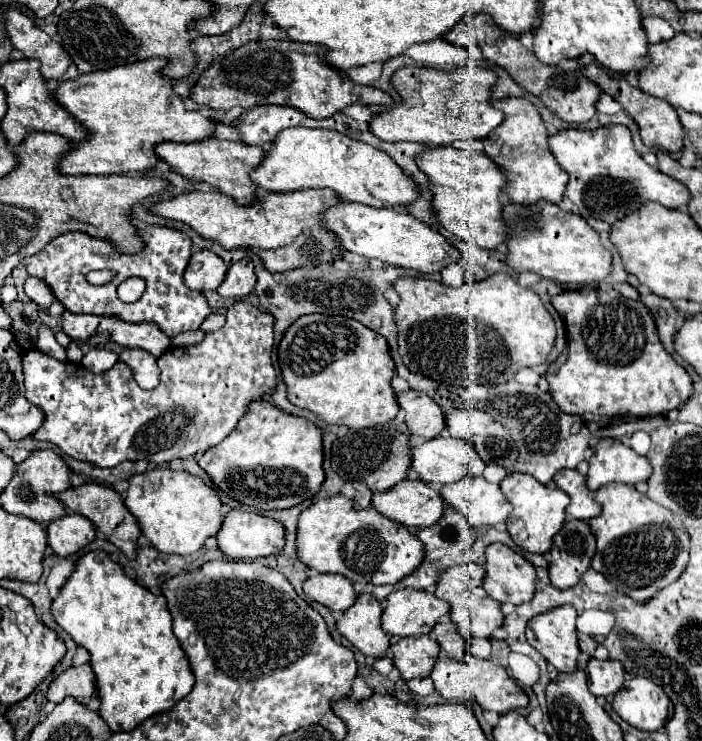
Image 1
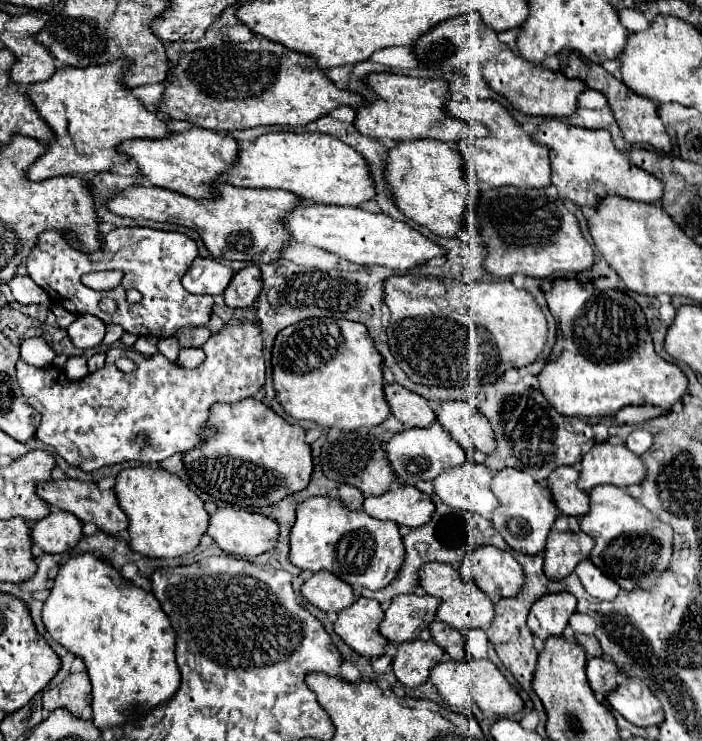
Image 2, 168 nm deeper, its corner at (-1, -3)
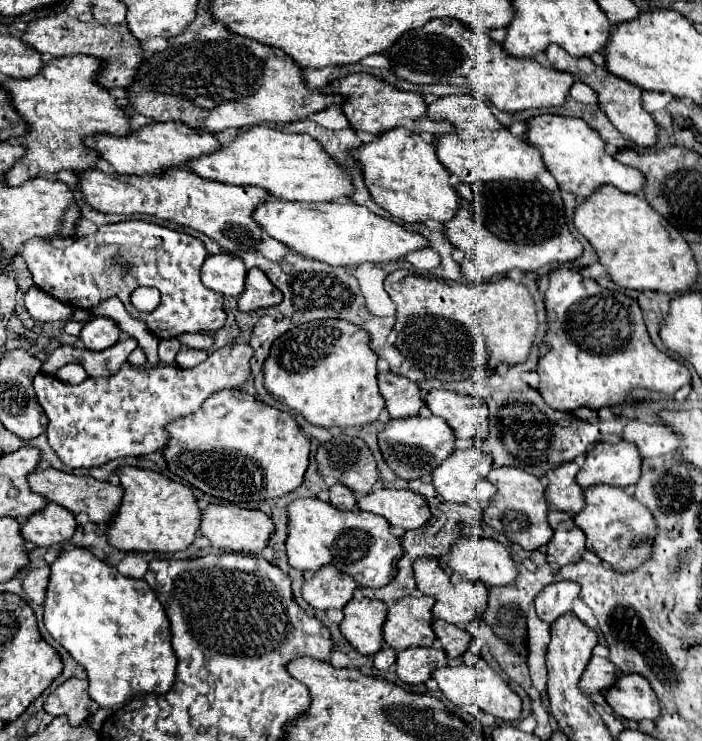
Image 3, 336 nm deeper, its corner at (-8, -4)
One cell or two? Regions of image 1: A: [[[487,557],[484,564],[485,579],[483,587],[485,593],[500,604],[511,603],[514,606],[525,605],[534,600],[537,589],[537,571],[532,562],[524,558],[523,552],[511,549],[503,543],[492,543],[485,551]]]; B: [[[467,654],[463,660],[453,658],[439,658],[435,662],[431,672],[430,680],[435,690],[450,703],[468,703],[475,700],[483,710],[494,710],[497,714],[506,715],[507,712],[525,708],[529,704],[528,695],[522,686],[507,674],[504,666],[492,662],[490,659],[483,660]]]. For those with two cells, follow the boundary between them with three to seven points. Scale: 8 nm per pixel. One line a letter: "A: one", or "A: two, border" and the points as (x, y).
A: one
B: one

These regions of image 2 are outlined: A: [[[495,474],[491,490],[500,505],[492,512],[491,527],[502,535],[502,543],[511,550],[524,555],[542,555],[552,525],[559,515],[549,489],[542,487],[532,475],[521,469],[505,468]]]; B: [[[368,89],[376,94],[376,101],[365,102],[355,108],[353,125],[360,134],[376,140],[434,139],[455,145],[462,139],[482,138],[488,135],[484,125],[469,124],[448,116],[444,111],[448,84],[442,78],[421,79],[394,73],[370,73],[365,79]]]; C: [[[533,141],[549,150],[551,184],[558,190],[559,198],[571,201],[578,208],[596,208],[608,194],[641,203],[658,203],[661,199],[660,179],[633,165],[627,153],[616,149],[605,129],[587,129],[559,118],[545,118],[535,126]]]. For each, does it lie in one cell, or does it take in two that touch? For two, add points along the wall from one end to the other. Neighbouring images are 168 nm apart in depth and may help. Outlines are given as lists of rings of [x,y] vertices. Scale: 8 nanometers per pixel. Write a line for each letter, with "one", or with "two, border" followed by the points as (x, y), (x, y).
A: one
B: one
C: one

